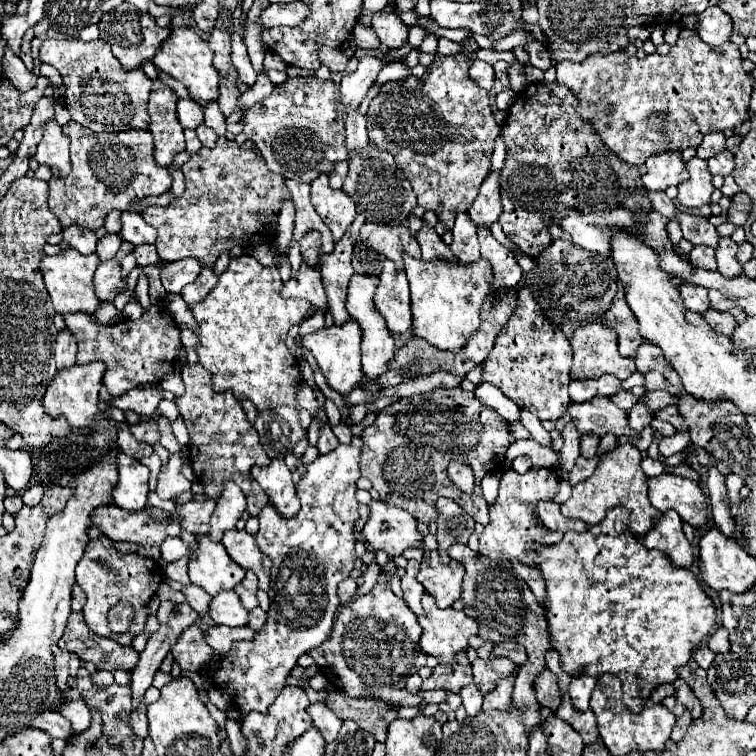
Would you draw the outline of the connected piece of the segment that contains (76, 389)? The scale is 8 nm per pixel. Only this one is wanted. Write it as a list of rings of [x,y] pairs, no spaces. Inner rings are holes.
[[[100,361],[94,363],[86,363],[86,365],[72,365],[68,369],[58,369],[54,379],[50,381],[50,385],[46,387],[42,405],[44,411],[52,417],[66,417],[66,421],[72,427],[90,427],[90,423],[96,419],[98,415],[98,391],[102,387],[102,373],[104,373],[106,365]]]

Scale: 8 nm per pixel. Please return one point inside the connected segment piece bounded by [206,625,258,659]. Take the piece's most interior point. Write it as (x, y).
(220, 637)

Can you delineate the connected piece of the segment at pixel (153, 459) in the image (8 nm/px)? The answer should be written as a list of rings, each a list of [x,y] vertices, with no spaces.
[[[156,455],[144,457],[144,459],[142,459],[142,463],[144,463],[144,465],[146,465],[148,469],[150,469],[150,485],[152,485],[150,489],[154,491],[154,483],[156,483],[156,475],[158,475],[158,471],[160,471],[160,465],[162,465],[162,463],[160,463],[160,459],[158,459]]]

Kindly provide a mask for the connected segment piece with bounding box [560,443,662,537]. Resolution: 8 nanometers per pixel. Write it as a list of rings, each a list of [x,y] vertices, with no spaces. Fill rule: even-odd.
[[[622,443],[614,451],[604,453],[596,471],[586,481],[578,483],[572,491],[572,497],[560,505],[564,517],[580,519],[588,525],[596,525],[604,519],[606,509],[610,509],[614,505],[624,505],[626,509],[630,509],[632,533],[636,537],[646,535],[646,531],[652,529],[652,525],[658,521],[658,517],[662,513],[656,513],[656,509],[648,501],[648,495],[646,495],[648,485],[646,485],[646,477],[644,477],[644,471],[640,467],[640,461],[642,461],[642,455],[632,443]]]

